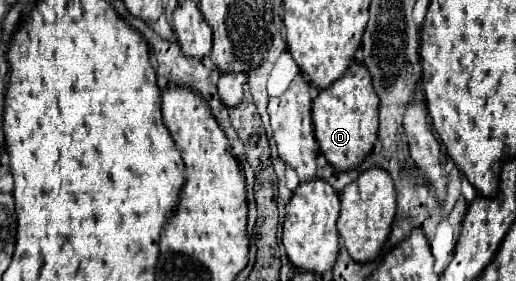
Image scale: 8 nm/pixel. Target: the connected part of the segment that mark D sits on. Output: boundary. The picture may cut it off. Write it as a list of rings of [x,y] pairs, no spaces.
[[[352,61],[350,67],[346,69],[346,73],[338,81],[334,81],[326,89],[318,89],[318,97],[312,101],[312,119],[314,119],[316,141],[320,145],[322,155],[328,159],[328,163],[338,171],[356,167],[374,147],[376,131],[378,131],[378,95],[372,87],[372,77],[370,77],[368,67],[364,63]]]

